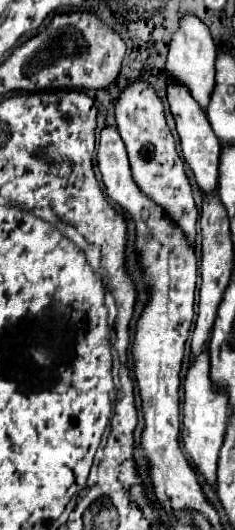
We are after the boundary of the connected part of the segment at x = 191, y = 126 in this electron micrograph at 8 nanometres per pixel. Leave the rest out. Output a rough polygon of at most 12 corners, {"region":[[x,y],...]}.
{"region":[[167,80],[185,162],[217,190],[219,140],[187,88]]}

